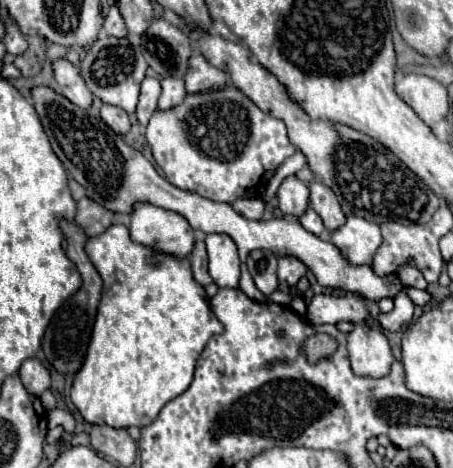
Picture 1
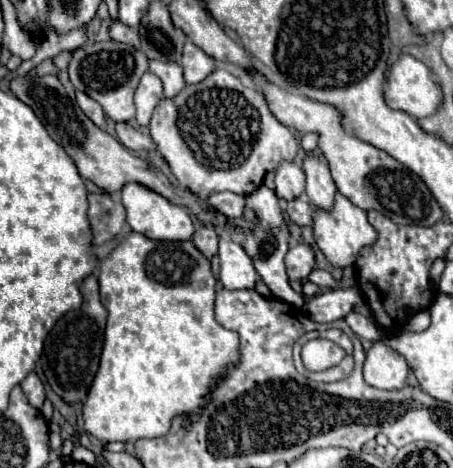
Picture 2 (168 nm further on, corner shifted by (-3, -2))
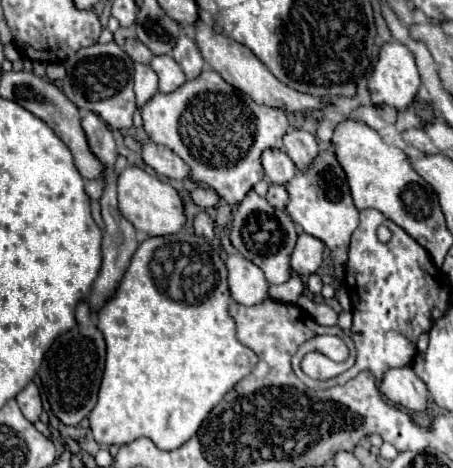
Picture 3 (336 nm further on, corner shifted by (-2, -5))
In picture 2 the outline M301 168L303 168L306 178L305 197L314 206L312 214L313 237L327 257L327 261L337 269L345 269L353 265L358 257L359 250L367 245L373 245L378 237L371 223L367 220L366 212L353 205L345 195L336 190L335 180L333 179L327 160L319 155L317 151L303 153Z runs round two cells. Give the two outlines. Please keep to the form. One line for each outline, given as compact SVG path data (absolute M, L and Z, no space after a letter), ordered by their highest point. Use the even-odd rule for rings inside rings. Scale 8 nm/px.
M317 151L303 153L301 168L306 178L305 197L309 203L320 209L329 210L335 203L336 184L327 160Z
M336 190L335 203L329 210L316 207L312 214L313 237L323 251L323 255L327 257L327 261L337 269L345 269L349 265L353 265L358 257L359 250L367 245L373 245L378 237L371 223L367 220L366 212L363 209L353 205L345 195Z

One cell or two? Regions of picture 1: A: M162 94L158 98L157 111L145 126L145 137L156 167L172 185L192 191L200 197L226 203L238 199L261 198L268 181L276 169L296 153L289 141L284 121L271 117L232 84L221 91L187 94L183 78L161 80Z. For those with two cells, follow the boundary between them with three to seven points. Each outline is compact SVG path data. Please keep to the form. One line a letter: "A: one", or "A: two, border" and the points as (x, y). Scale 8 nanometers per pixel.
A: two, border (187, 94), (177, 106), (168, 110), (157, 110)

